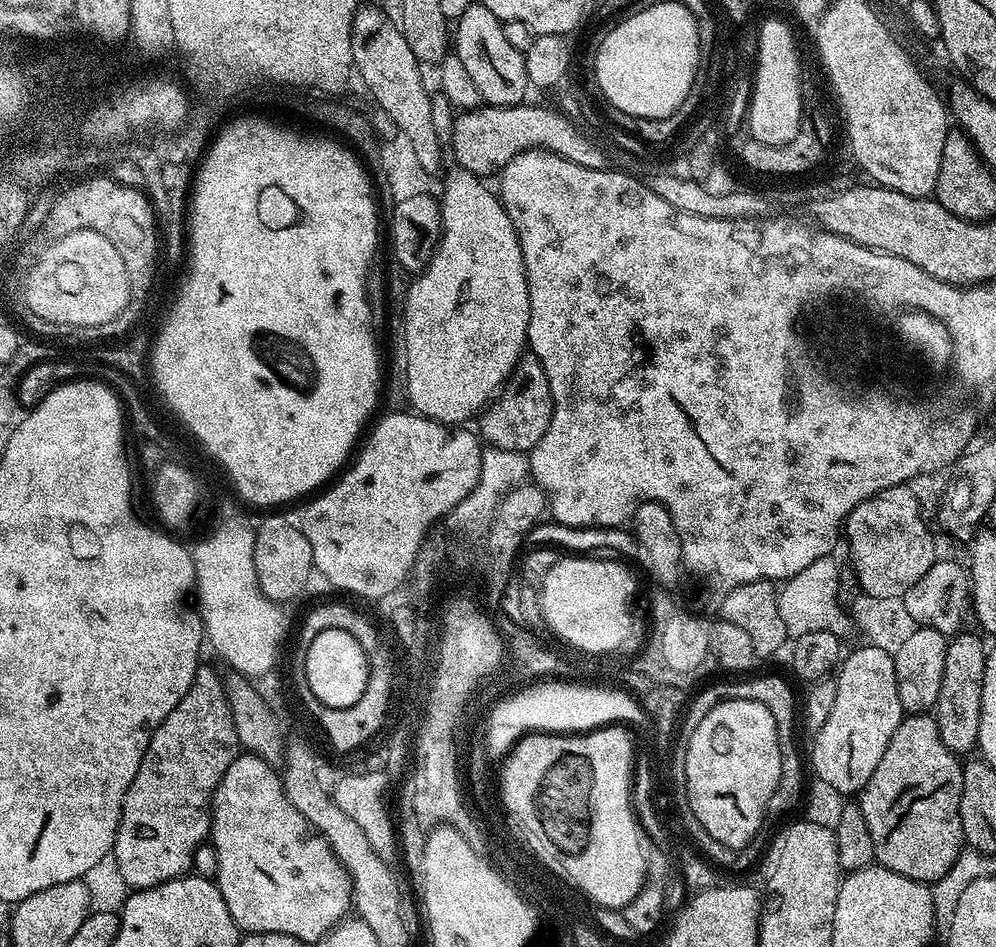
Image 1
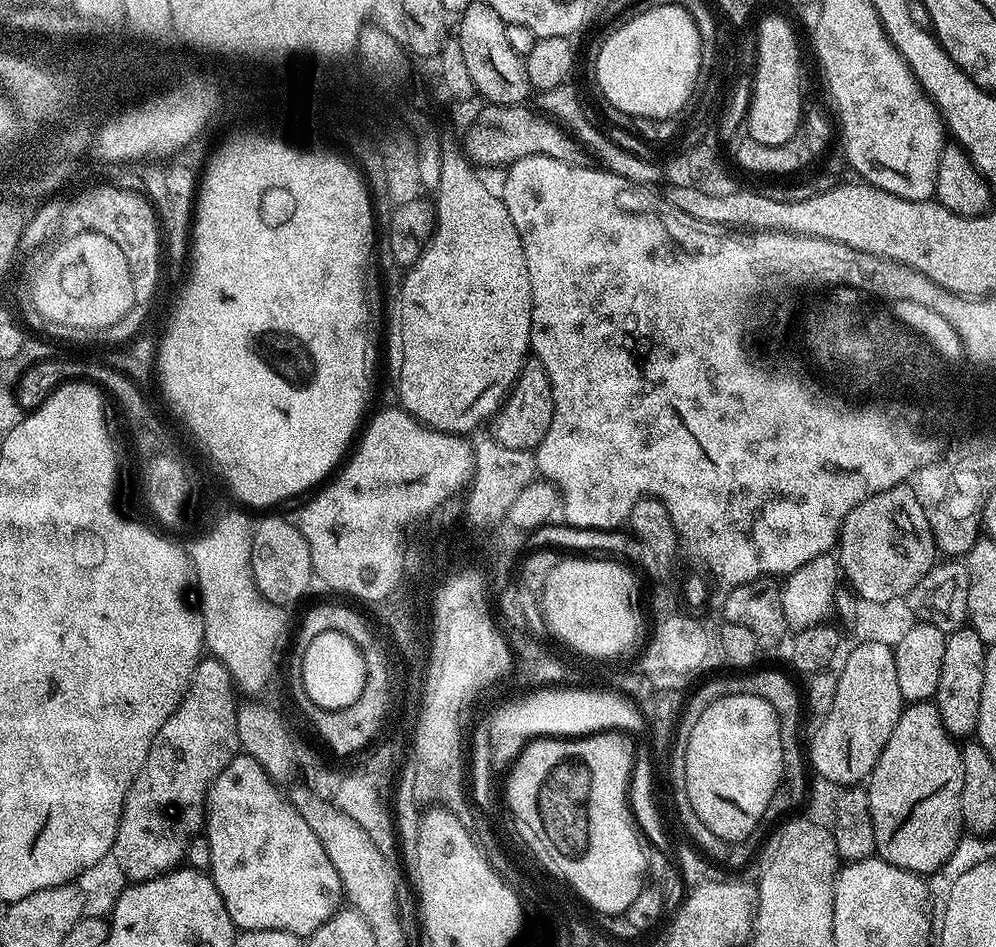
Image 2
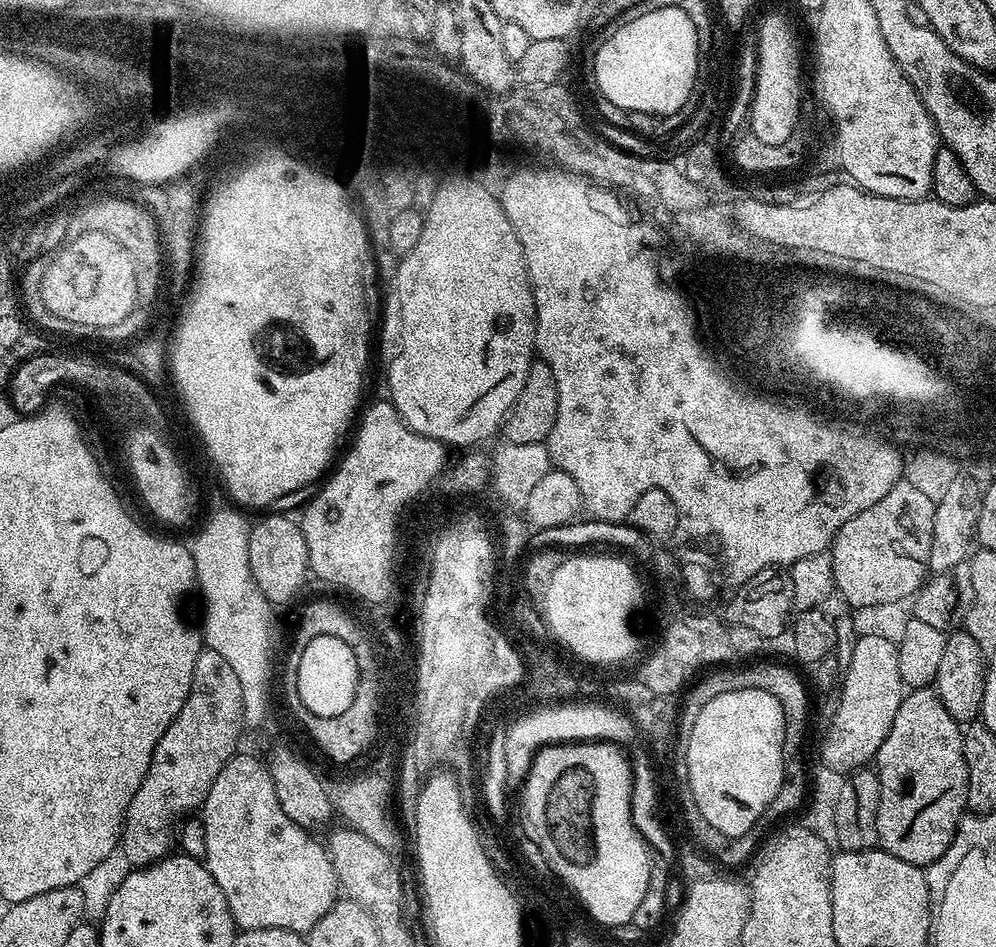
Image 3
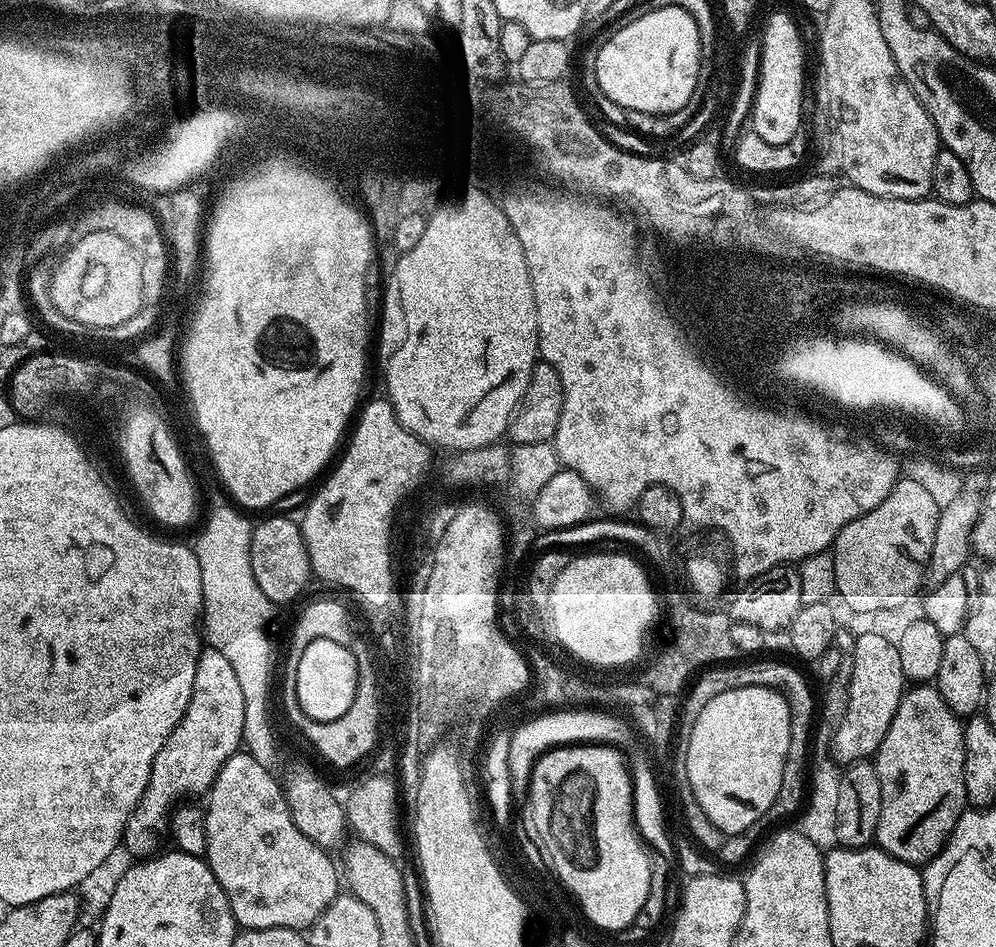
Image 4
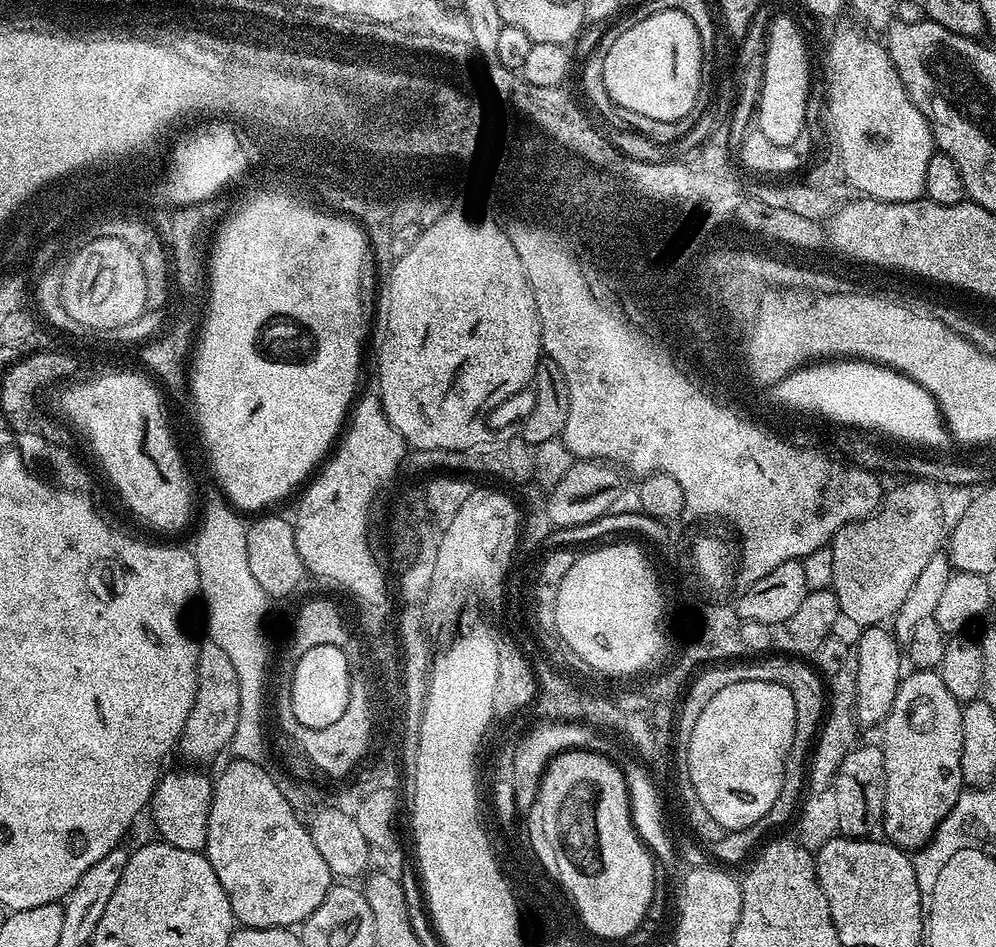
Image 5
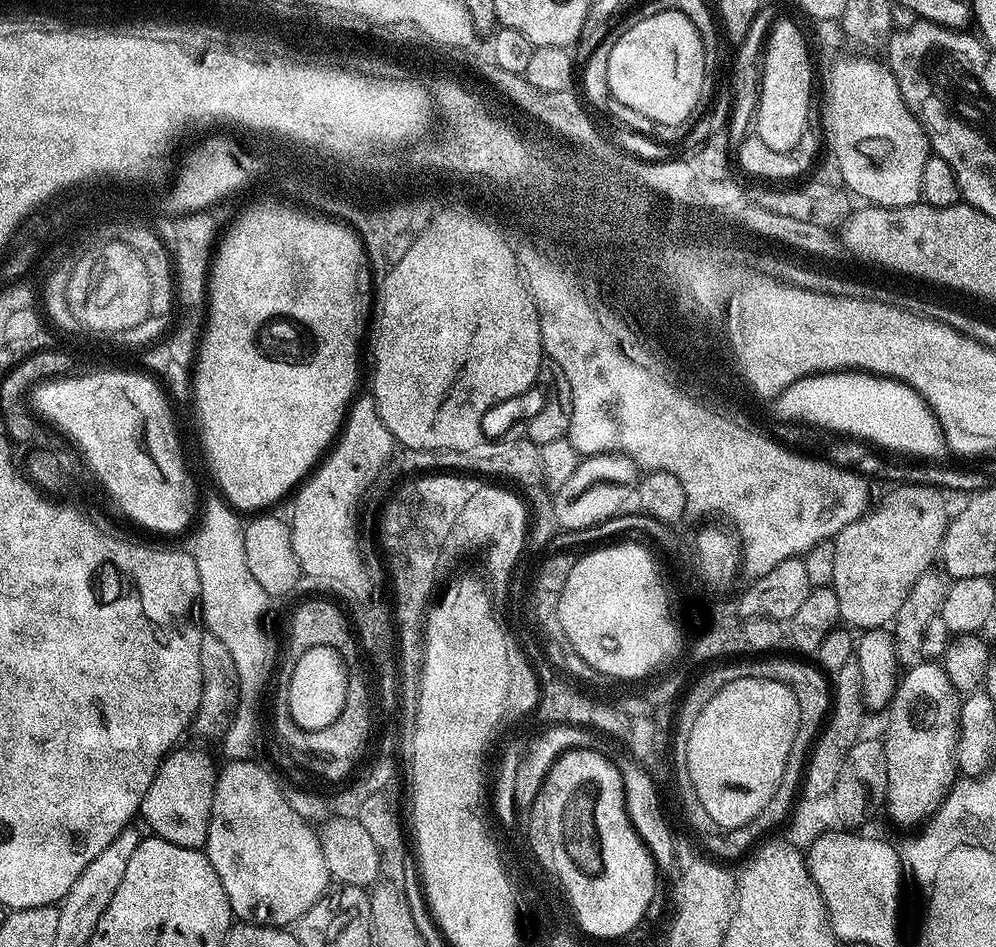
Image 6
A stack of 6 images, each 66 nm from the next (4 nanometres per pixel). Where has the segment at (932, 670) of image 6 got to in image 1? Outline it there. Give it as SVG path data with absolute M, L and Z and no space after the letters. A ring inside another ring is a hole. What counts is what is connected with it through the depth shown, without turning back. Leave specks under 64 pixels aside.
M905 715L898 730L894 730L894 738L890 738L890 746L886 746L886 754L882 754L882 762L878 762L878 770L870 774L870 782L858 796L866 826L870 826L870 838L874 838L875 863L879 867L929 886L935 885L952 869L966 844L960 817L963 777L961 757L942 742L935 715Z

